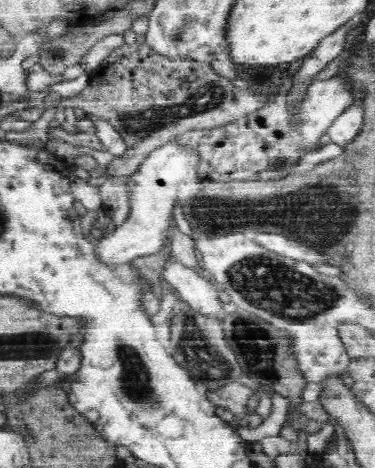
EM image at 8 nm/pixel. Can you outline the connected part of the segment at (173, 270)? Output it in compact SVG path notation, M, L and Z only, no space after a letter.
M172 256L166 261L161 276L176 288L183 302L188 303L194 311L219 320L224 318L223 303L218 299L212 281L198 275L193 269L180 265Z

